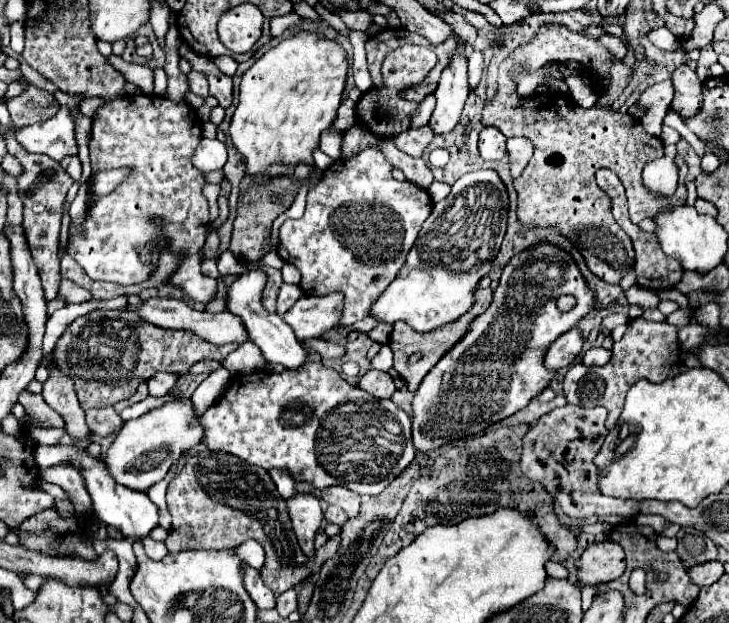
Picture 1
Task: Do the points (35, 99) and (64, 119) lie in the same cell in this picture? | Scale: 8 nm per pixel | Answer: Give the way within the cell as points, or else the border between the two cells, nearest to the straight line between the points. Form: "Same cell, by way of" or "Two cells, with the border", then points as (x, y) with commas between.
Two cells, with the border (15, 128), (27, 127), (28, 125), (35, 125), (36, 123), (52, 119), (59, 109), (59, 103), (54, 98), (54, 95)

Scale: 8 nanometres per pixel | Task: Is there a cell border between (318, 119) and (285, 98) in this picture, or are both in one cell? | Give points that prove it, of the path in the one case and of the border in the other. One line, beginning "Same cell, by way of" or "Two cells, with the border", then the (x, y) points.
Same cell, by way of (299, 110)

